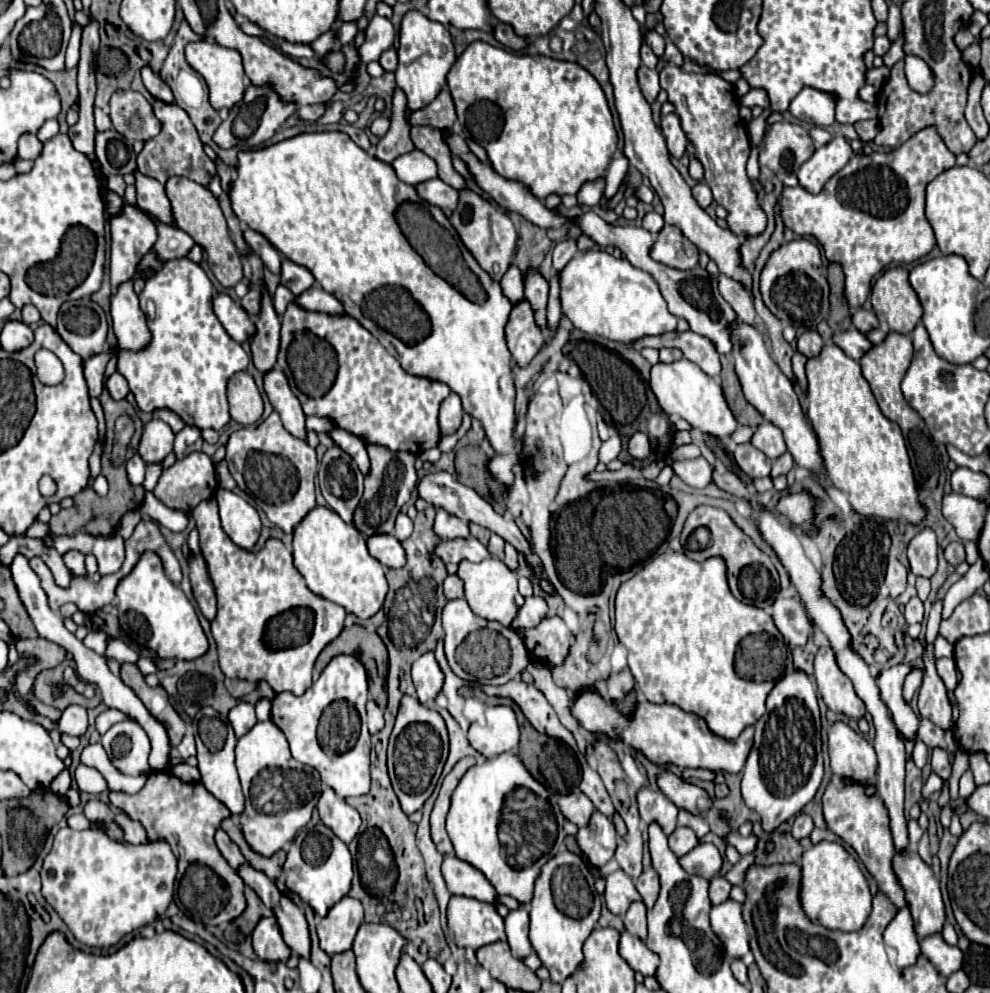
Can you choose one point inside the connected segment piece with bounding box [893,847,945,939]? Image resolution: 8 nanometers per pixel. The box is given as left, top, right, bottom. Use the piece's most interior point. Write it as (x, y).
(921, 887)

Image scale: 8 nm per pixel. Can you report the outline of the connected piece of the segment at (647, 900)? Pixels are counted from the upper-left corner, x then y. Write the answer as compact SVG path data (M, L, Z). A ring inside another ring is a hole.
M653 867L651 869L645 869L639 875L639 879L635 881L635 887L637 887L637 891L639 891L639 895L641 895L641 899L643 899L643 903L647 907L655 905L657 895L659 895L659 875L655 873Z

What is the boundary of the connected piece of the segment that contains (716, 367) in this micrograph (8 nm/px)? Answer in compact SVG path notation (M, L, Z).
M671 331L671 333L663 333L663 335L655 335L655 337L641 337L637 341L631 343L633 349L641 351L643 347L677 347L683 351L683 355L697 363L707 375L717 377L721 371L721 363L719 363L719 351L715 349L713 341L709 337L697 335L693 331Z

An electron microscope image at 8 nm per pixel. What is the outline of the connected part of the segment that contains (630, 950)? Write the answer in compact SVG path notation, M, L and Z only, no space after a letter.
M623 931L619 939L619 955L629 963L633 971L639 971L641 975L655 975L659 965L659 957L639 937L627 931Z

